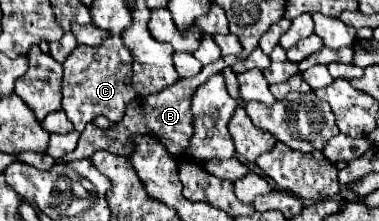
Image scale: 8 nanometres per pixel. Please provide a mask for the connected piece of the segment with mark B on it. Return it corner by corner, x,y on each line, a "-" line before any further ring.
179,79
173,87
167,87
167,91
159,91
157,95
149,95
145,99
135,97
133,103
129,103
121,123
115,123
115,125
111,125
107,129
101,129
95,123
87,123
85,131
79,137
79,143
77,143
75,151
65,155
63,163
71,163
73,159
91,157
99,149
111,151
111,153
121,155
121,157
129,157
135,151
133,139
137,135
153,135
153,137
157,137
159,143
169,151
169,155
177,163
197,163
197,159
193,159
189,155
189,151
187,151
189,149
189,141
193,137
193,113
191,113
191,97
193,97
193,93
195,93
195,89
191,89
191,79

